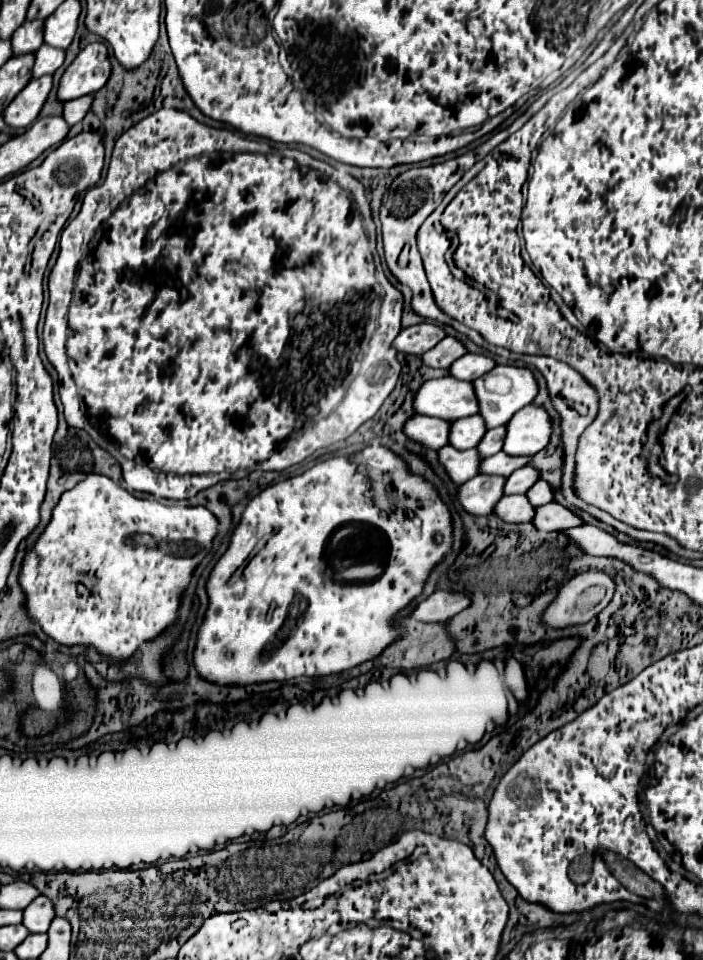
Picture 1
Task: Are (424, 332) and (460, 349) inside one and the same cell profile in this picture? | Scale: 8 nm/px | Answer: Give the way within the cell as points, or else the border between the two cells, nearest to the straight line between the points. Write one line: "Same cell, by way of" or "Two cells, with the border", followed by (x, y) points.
Two cells, with the border (422, 356), (427, 351), (433, 349), (433, 347), (435, 347), (435, 345), (437, 345), (439, 341), (442, 341), (447, 336)

